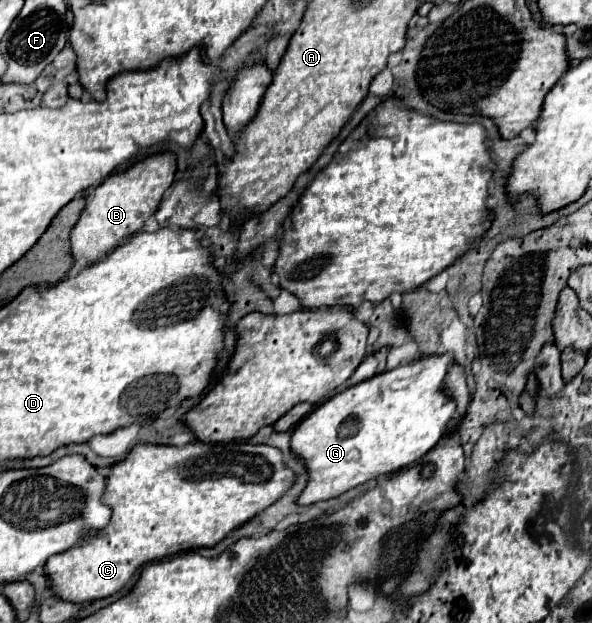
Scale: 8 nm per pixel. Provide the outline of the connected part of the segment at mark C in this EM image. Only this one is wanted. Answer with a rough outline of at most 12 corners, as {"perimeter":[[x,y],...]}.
{"perimeter":[[134,445],[112,519],[44,563],[68,603],[214,547],[294,483],[276,447]]}

